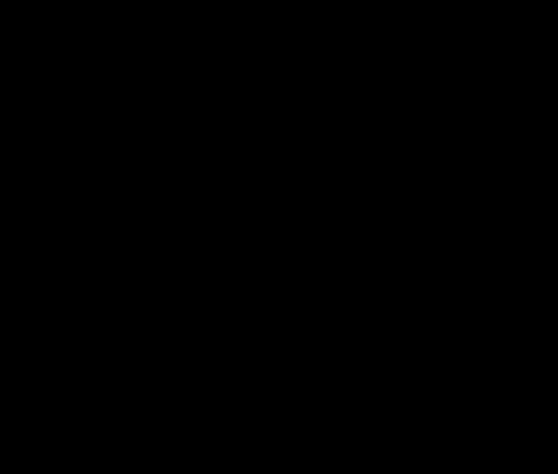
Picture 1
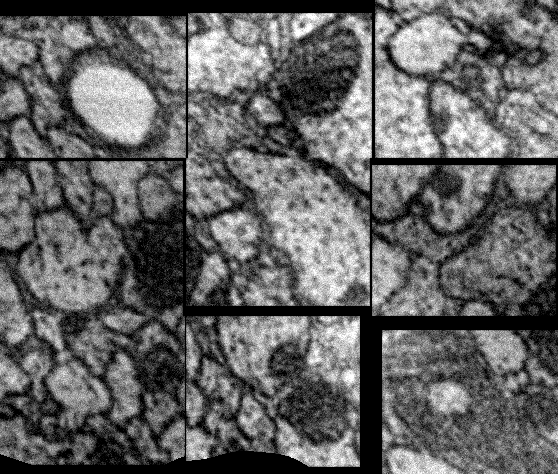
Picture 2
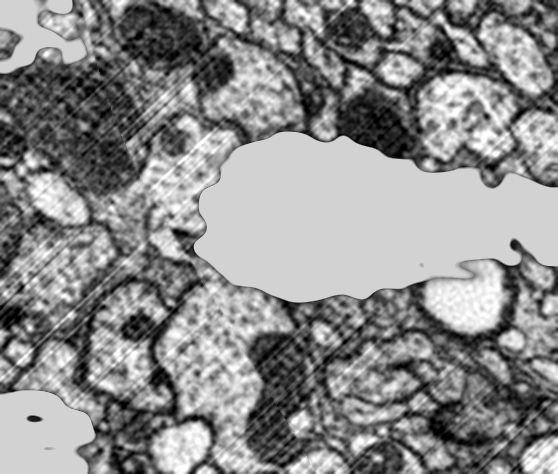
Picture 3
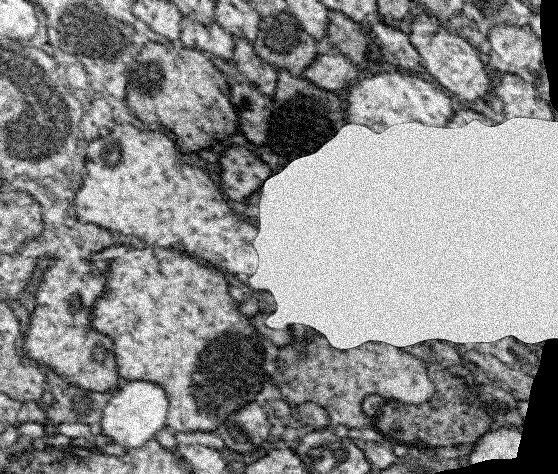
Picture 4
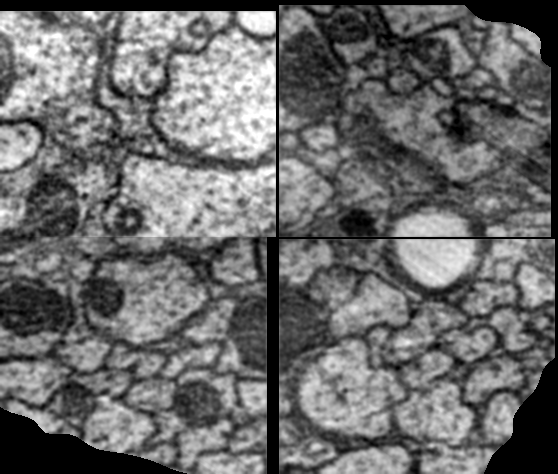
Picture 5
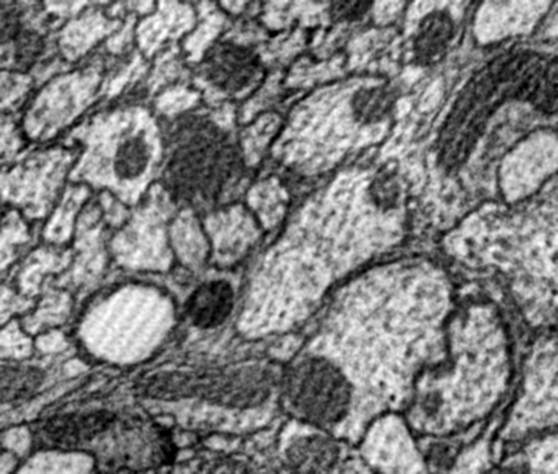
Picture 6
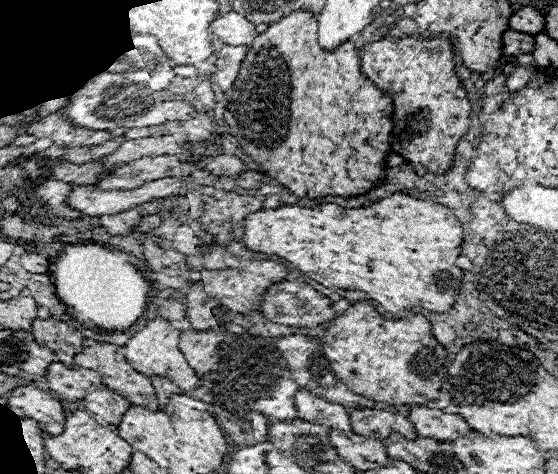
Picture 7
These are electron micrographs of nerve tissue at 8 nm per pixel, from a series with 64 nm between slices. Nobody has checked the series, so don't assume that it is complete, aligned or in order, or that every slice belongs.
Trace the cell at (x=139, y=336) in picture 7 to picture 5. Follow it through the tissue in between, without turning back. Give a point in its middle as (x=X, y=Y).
(x=378, y=301)

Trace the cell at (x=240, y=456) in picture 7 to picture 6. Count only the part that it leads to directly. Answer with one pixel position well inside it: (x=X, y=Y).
(x=174, y=99)

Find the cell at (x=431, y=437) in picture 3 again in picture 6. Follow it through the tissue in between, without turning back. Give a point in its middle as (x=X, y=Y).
(x=180, y=473)

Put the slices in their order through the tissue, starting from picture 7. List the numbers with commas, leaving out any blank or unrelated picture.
7, 3, 2, 4, 5, 6

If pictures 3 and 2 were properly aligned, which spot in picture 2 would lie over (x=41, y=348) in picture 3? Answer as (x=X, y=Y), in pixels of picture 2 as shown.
(x=538, y=193)

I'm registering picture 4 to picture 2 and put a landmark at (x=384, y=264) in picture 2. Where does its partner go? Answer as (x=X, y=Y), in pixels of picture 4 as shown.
(x=97, y=208)

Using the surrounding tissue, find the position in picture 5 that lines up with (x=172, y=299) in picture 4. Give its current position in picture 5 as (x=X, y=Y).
(x=231, y=114)

